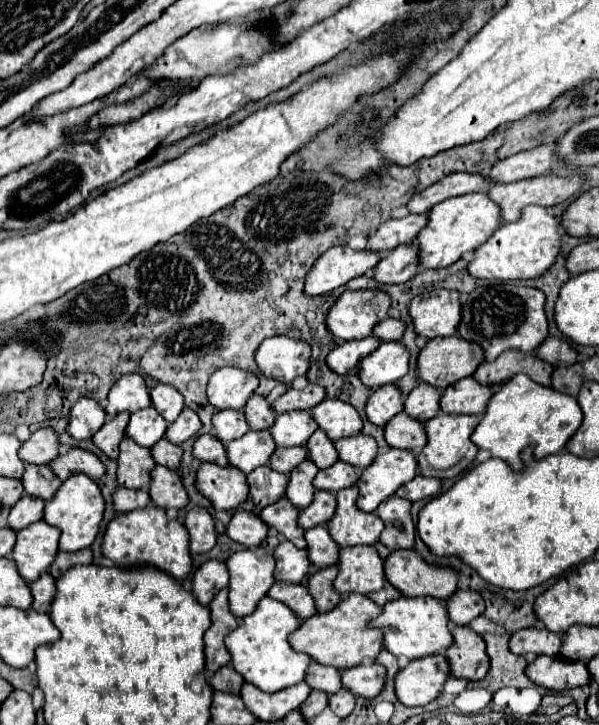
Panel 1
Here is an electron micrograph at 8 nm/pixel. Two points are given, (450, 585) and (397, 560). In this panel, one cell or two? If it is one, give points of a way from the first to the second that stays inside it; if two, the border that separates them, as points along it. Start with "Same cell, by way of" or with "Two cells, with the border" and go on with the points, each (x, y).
Same cell, by way of (420, 567), (411, 572), (403, 575)

